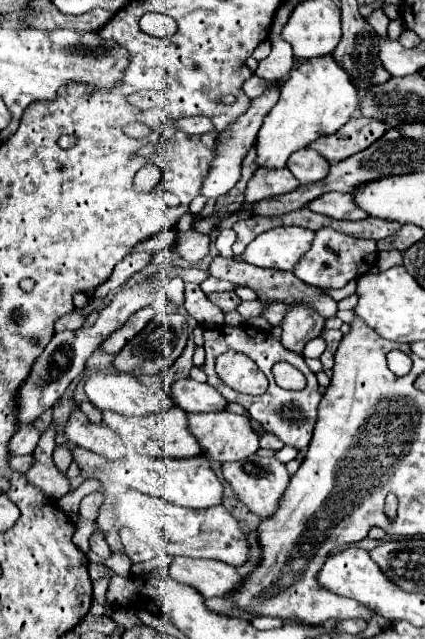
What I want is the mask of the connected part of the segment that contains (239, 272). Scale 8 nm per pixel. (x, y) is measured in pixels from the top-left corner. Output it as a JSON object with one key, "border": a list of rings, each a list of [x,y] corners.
{"border":[[[215,257],[209,265],[209,273],[213,277],[219,279],[227,279],[231,283],[237,285],[245,285],[251,287],[259,299],[263,301],[283,301],[283,303],[291,303],[291,301],[299,301],[299,303],[309,303],[313,309],[317,309],[325,319],[333,317],[337,313],[337,303],[333,299],[329,299],[321,289],[313,289],[309,285],[305,285],[301,279],[297,279],[293,273],[281,273],[277,269],[261,269],[261,267],[253,267],[247,265],[245,261],[237,261],[237,259],[225,259],[225,257]]]}

